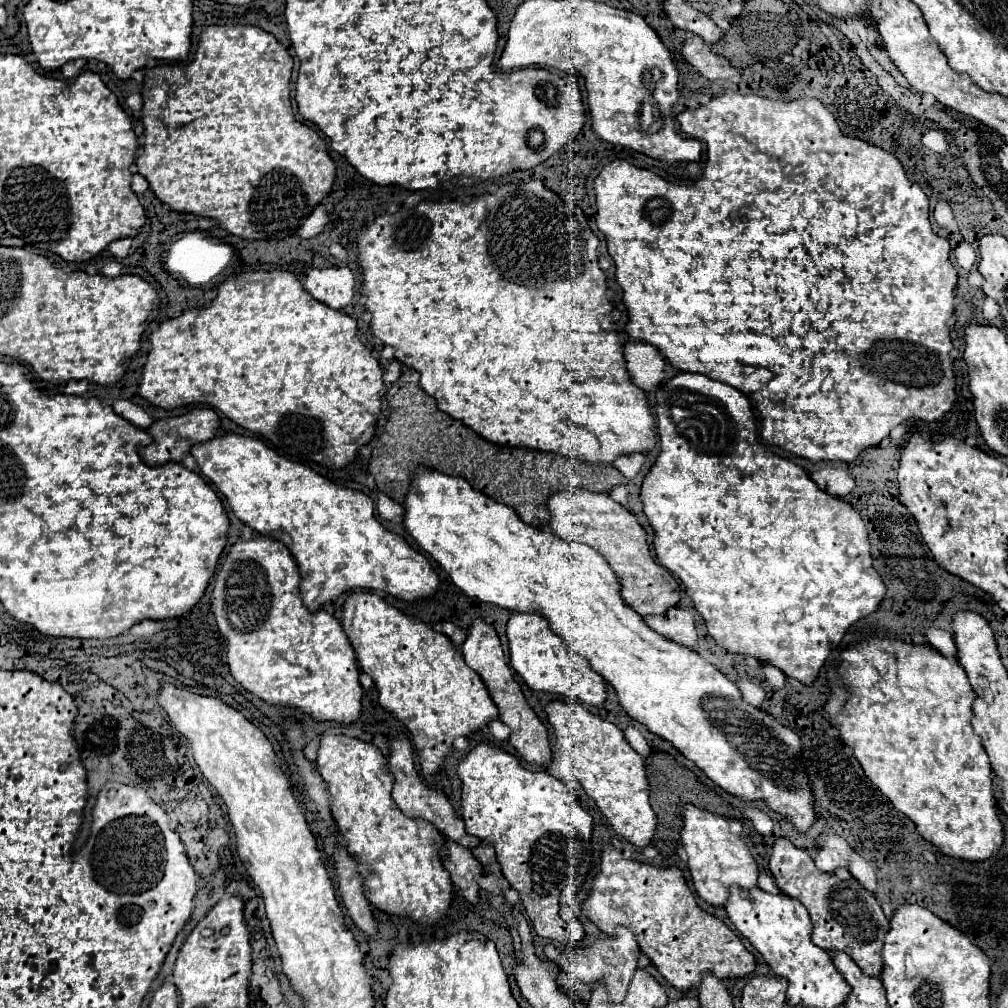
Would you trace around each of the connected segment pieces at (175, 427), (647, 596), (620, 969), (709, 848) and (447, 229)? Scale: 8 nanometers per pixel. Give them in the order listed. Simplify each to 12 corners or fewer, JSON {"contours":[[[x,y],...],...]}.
{"contours":[[[212,408],[158,420],[140,448],[148,466],[182,462],[192,446],[216,438]],[[608,494],[550,496],[552,532],[600,552],[640,616],[680,602],[644,528]],[[624,928],[550,962],[582,984],[604,984],[620,1002],[638,970],[636,936]],[[682,808],[680,844],[694,888],[724,908],[758,864],[726,818]],[[540,180],[378,216],[372,334],[492,444],[656,422]]]}

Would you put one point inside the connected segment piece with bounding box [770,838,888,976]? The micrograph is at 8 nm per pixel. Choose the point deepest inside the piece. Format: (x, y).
(847, 918)

